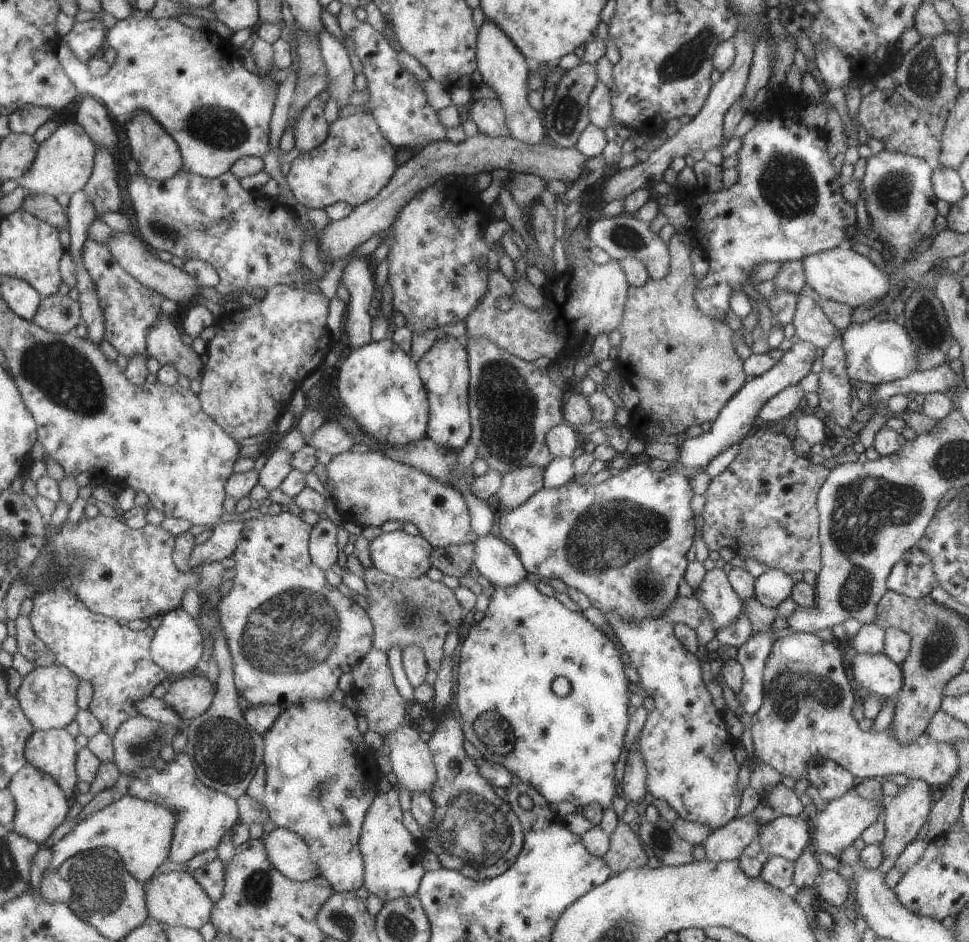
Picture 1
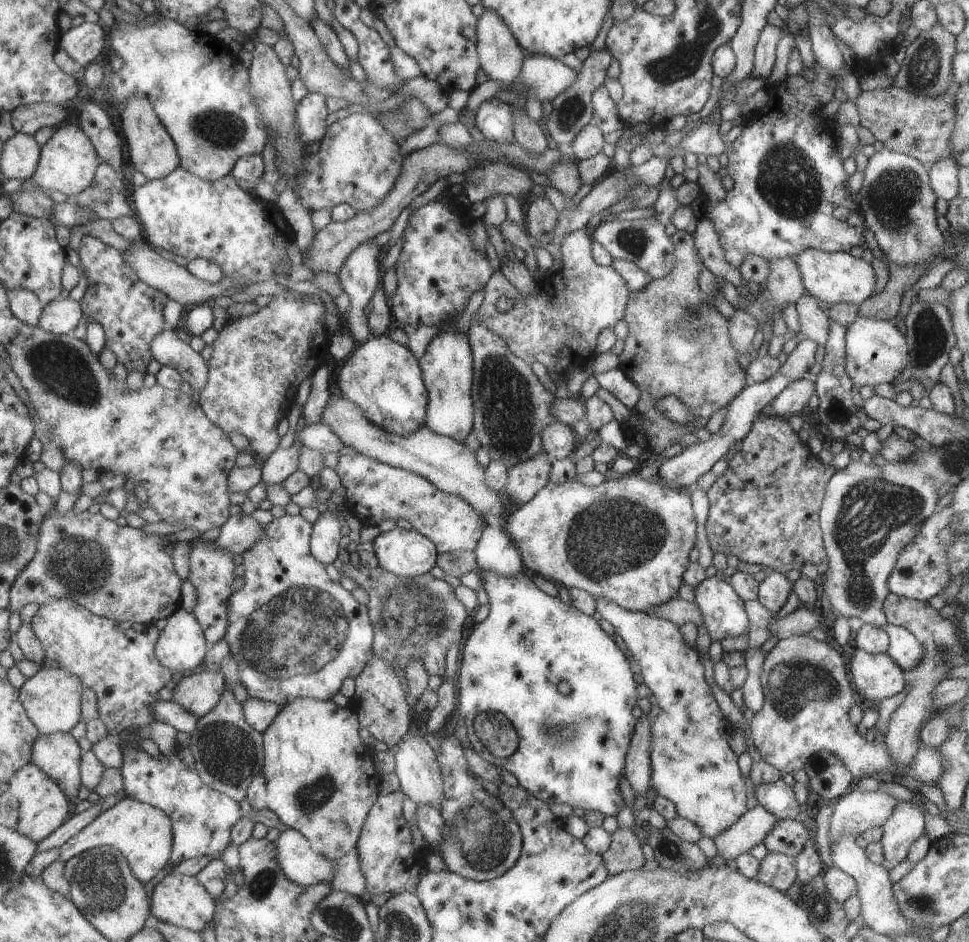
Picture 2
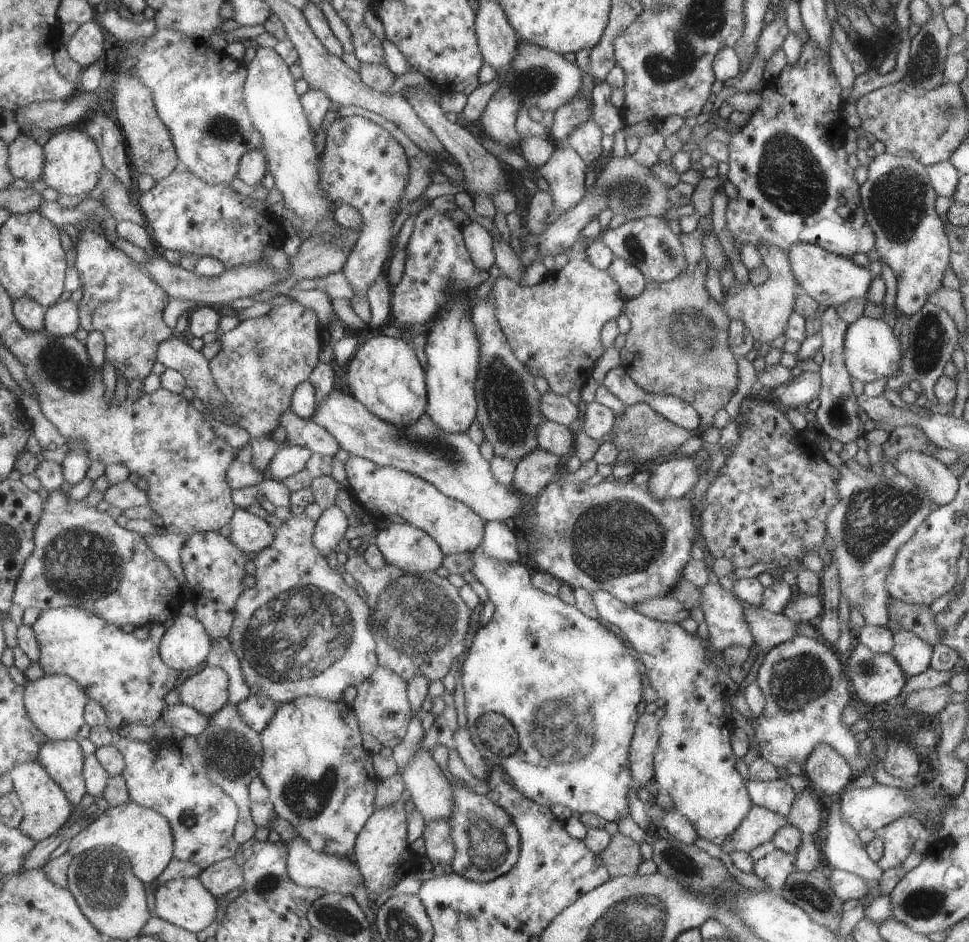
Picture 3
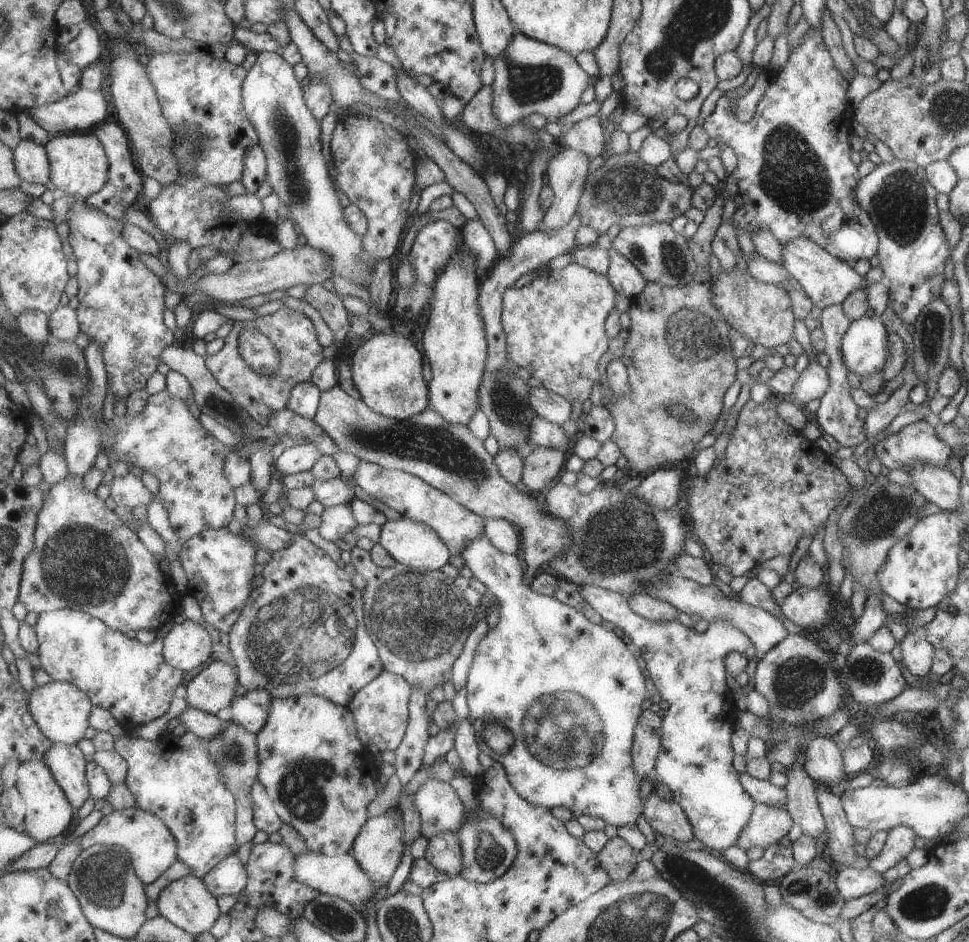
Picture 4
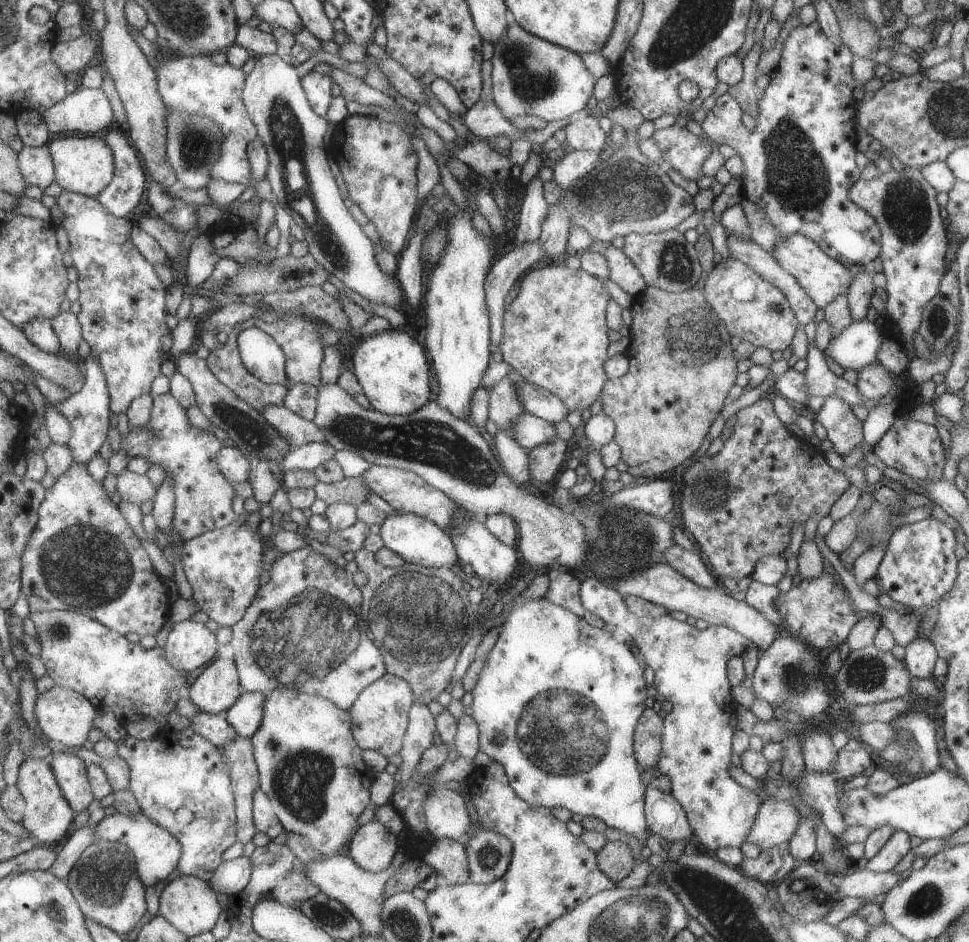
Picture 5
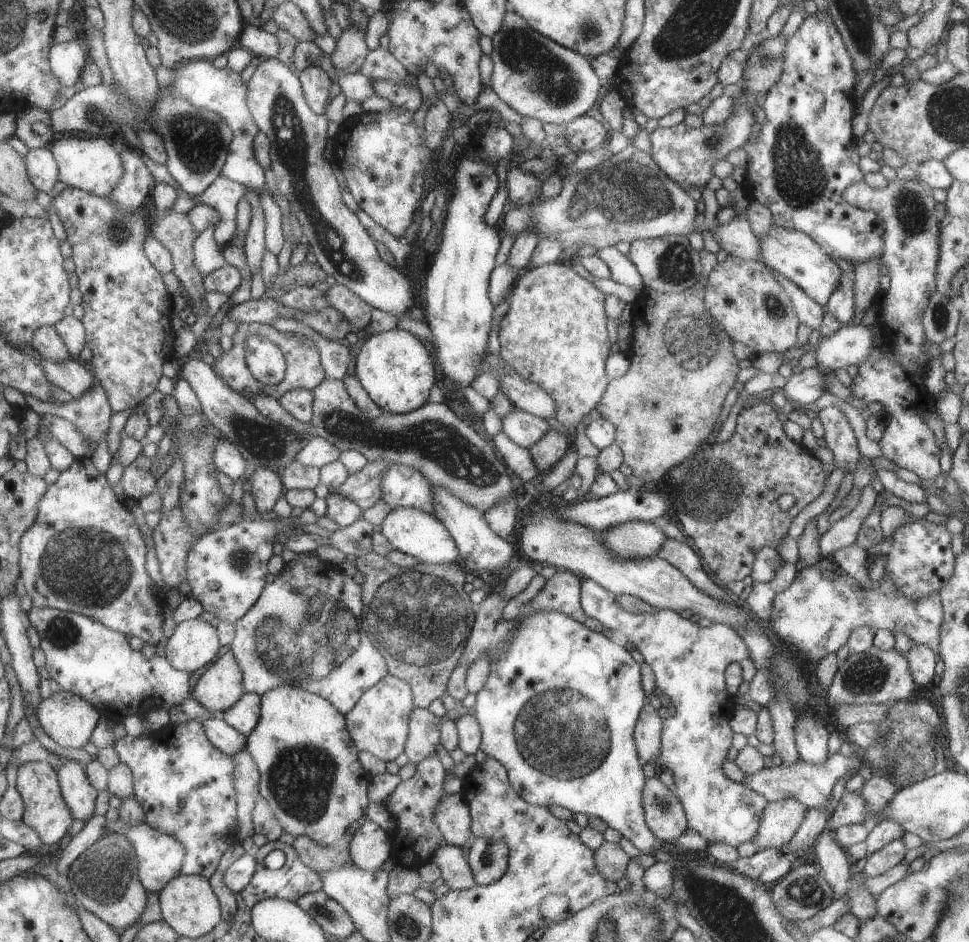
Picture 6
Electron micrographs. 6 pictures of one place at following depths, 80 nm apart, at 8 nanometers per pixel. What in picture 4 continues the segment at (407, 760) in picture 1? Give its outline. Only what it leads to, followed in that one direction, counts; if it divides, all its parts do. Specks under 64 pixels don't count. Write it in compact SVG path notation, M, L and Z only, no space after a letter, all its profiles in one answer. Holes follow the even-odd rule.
M425 780L412 795L414 808L420 817L420 834L425 839L435 836L437 832L457 832L465 808L457 797L455 790L441 780Z

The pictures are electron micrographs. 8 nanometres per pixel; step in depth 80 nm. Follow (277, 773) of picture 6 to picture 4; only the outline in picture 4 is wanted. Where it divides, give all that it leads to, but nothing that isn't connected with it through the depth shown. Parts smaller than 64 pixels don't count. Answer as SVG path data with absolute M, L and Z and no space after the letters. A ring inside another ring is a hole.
M302 695L291 698L272 697L271 702L269 702L265 724L255 734L255 738L257 738L257 761L259 762L256 780L259 780L261 786L265 788L267 796L269 796L270 802L273 804L274 812L281 820L281 823L285 822L285 824L289 824L304 839L306 849L311 850L313 853L320 853L329 857L349 854L351 852L351 846L353 846L353 840L359 834L361 826L368 820L367 806L377 795L377 783L380 776L376 764L373 763L373 755L361 744L361 740L357 738L353 714L349 712L349 708L334 704L317 695Z

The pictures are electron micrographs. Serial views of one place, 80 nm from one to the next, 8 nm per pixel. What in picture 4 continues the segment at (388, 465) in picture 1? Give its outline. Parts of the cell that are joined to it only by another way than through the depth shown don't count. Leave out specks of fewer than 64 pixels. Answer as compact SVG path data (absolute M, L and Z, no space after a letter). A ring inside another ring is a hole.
M360 461L351 478L353 483L370 499L395 510L403 518L409 518L413 522L429 526L439 536L439 540L449 550L450 555L460 555L463 546L469 540L484 534L485 519L469 512L449 496L409 473L396 469L385 469L372 463Z

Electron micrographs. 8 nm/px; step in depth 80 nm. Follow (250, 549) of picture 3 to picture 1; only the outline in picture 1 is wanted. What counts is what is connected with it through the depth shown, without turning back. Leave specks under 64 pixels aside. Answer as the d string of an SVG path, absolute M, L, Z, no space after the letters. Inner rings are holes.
M229 520L218 523L212 528L212 534L203 544L195 544L187 557L189 571L197 566L203 566L203 562L219 562L233 554L237 542L243 536L243 522Z

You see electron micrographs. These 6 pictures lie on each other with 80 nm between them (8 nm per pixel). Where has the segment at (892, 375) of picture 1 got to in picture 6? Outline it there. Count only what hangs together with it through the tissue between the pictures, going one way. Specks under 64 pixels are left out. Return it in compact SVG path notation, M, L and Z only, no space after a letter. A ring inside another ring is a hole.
M871 325L841 326L827 338L818 338L815 361L829 371L858 366L875 349L872 337Z

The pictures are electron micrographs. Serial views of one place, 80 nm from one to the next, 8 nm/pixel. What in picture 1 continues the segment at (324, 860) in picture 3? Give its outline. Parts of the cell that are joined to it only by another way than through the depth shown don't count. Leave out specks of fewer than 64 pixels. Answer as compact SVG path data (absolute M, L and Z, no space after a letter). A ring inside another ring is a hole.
M276 827L261 836L261 844L269 864L282 876L296 882L319 877L317 864L309 858L307 844L289 830Z

